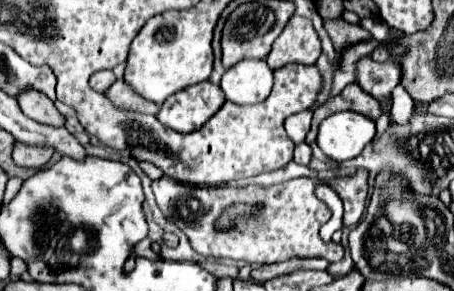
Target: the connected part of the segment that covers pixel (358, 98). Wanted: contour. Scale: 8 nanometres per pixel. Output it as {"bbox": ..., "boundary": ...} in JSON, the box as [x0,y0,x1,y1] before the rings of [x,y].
{"bbox":[305,84,381,144],"boundary":[[[351,84],[347,86],[339,96],[327,100],[325,104],[321,104],[315,114],[313,114],[313,124],[311,124],[311,132],[307,134],[305,142],[307,144],[315,144],[318,134],[318,127],[321,122],[335,114],[335,112],[341,112],[341,110],[353,110],[353,112],[359,112],[359,114],[365,114],[369,116],[371,120],[379,118],[381,114],[381,106],[375,98],[371,98],[371,94],[367,94],[365,90],[361,90],[357,84]]]}

